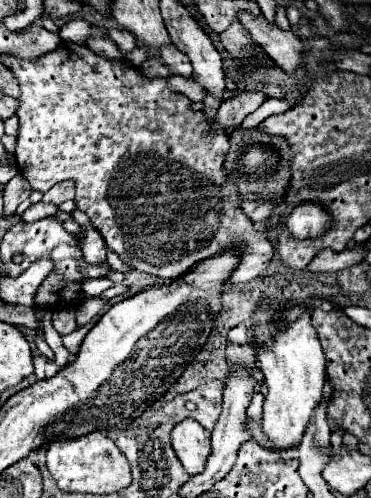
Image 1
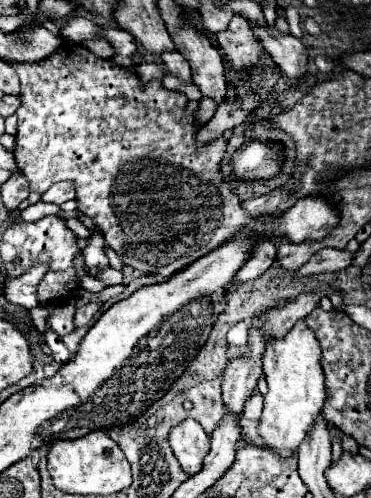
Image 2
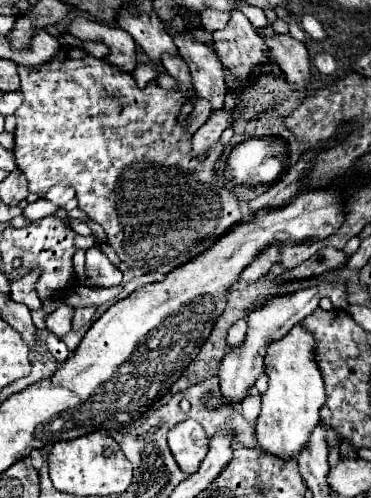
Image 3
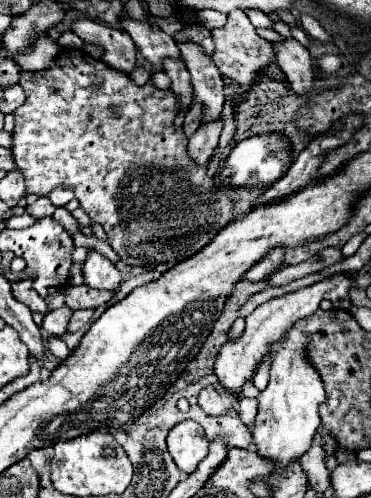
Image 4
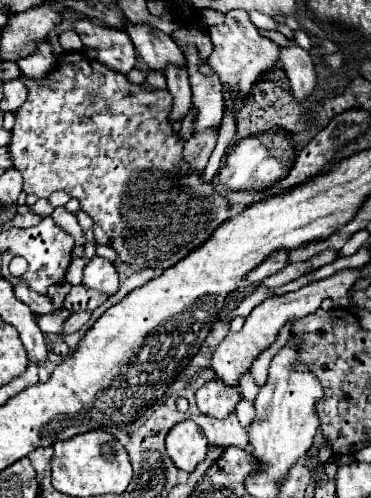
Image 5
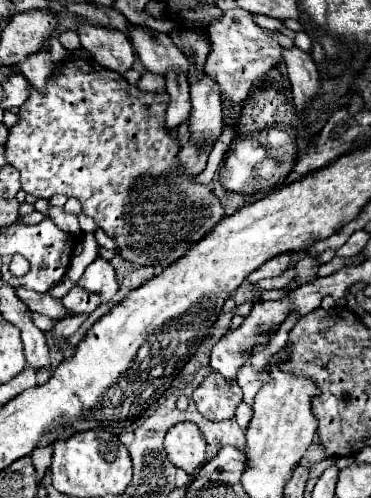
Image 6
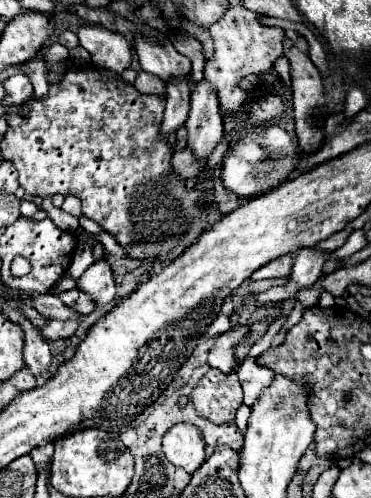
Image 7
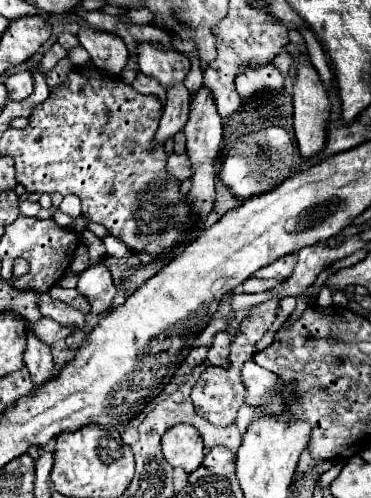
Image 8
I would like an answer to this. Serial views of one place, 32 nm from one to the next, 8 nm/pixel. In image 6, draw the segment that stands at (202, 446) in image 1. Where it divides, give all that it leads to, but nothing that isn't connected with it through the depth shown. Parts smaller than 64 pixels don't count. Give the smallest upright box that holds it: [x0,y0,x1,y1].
[164,422,206,474]

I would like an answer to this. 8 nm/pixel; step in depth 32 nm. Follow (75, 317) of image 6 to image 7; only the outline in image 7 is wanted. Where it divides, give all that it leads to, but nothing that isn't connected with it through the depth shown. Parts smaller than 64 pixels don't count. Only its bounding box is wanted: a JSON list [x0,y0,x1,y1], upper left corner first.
[40,320,80,340]

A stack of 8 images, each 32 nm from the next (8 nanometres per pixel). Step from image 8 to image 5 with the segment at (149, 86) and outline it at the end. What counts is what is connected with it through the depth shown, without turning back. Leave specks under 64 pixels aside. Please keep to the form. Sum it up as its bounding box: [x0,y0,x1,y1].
[146,72,167,90]

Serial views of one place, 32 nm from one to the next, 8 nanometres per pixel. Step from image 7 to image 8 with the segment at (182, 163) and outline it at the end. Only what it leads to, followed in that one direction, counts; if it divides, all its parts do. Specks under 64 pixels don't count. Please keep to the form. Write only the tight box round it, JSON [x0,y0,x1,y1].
[168,154,192,182]

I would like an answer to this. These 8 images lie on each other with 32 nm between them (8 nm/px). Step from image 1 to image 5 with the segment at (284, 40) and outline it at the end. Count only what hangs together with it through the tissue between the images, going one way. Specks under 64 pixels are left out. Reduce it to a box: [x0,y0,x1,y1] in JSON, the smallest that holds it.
[278,40,316,100]

